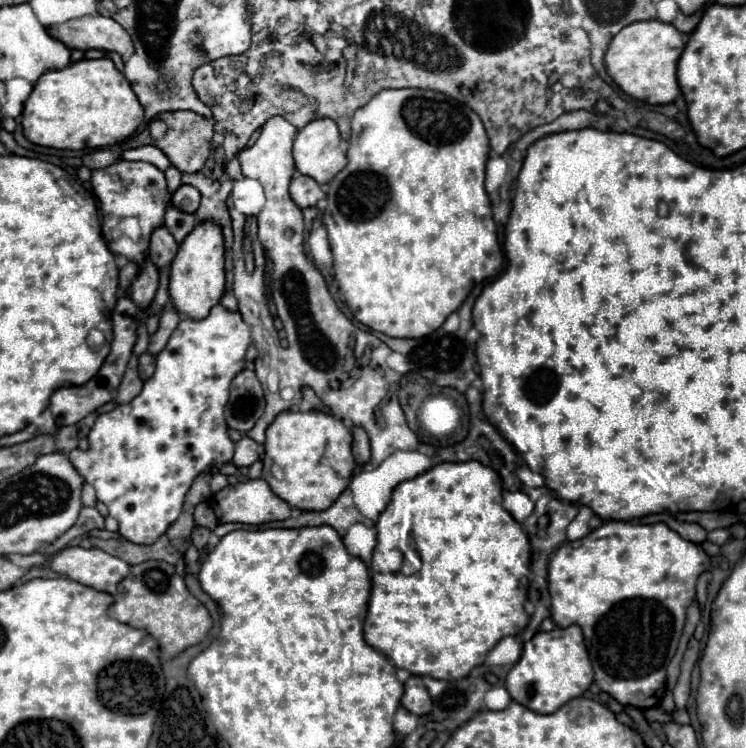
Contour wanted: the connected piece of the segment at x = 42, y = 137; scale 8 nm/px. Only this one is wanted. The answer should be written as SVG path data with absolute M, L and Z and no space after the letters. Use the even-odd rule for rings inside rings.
M84 59L66 69L44 73L44 77L40 77L38 83L34 85L34 91L24 103L24 111L22 111L22 127L24 127L24 137L28 141L42 147L72 149L72 151L116 145L126 137L130 137L142 121L144 121L144 109L138 103L132 85L114 67L110 59L88 59L88 61Z

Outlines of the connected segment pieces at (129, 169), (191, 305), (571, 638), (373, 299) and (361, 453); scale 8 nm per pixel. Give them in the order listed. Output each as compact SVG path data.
M118 161L110 167L96 169L92 171L92 189L100 201L100 211L102 211L102 231L108 235L124 217L138 217L140 227L142 227L142 239L140 243L126 241L124 237L118 241L110 241L110 249L116 255L124 255L128 261L138 265L138 271L142 269L148 253L148 241L154 229L164 225L164 213L166 205L170 203L172 193L166 187L166 177L164 171L154 167L152 163L136 163L136 161Z
M200 223L180 245L170 265L170 299L172 307L194 321L206 319L210 309L224 295L224 239L214 223Z
M570 625L566 629L556 627L550 633L540 631L524 643L518 663L510 669L506 677L506 691L516 703L536 713L554 713L570 699L580 697L592 681L594 671L588 659L582 629L578 625Z
M390 89L390 91L380 91L378 95L374 95L364 107L360 107L354 113L352 137L348 143L350 143L348 153L346 153L348 165L328 185L328 195L326 195L328 205L324 211L324 225L328 229L330 249L334 255L334 277L338 281L338 287L352 315L366 327L380 331L388 337L396 337L396 339L426 337L434 333L438 327L442 327L442 323L446 321L450 313L458 311L458 307L462 305L462 301L468 297L468 293L472 291L476 283L496 277L502 271L504 261L502 261L502 251L500 251L498 237L496 237L496 225L492 219L492 203L484 189L484 167L486 167L488 153L490 153L484 125L470 107L466 107L464 103L458 103L456 99L448 95L442 95L436 91L422 91L422 89Z
M352 429L354 433L354 445L352 445L352 453L358 465L366 465L370 461L370 443L368 443L368 435L364 433L364 429Z

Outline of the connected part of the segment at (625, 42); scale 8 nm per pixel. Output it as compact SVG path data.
M638 21L624 27L612 41L604 57L604 65L614 83L630 97L650 105L672 103L680 95L676 81L676 65L684 51L682 33L662 21Z

